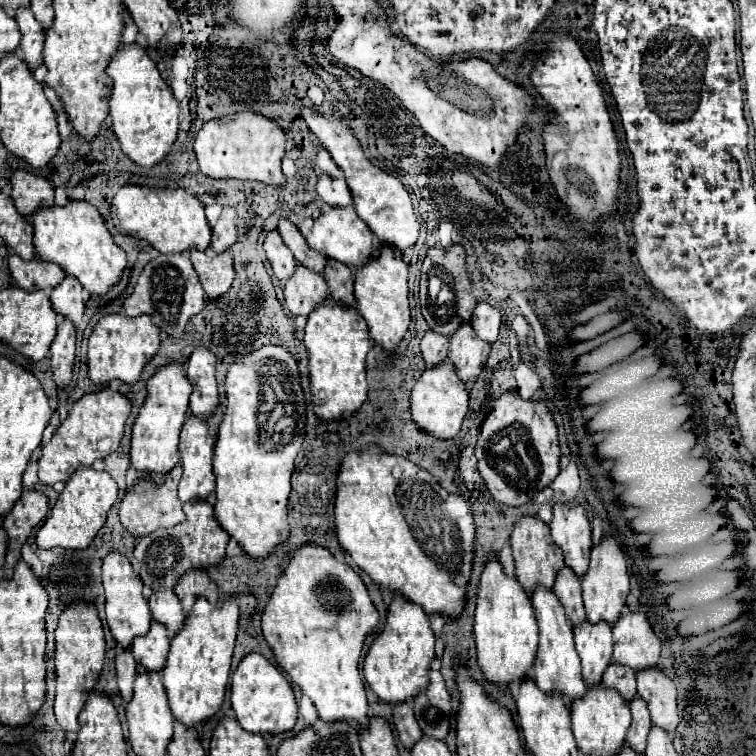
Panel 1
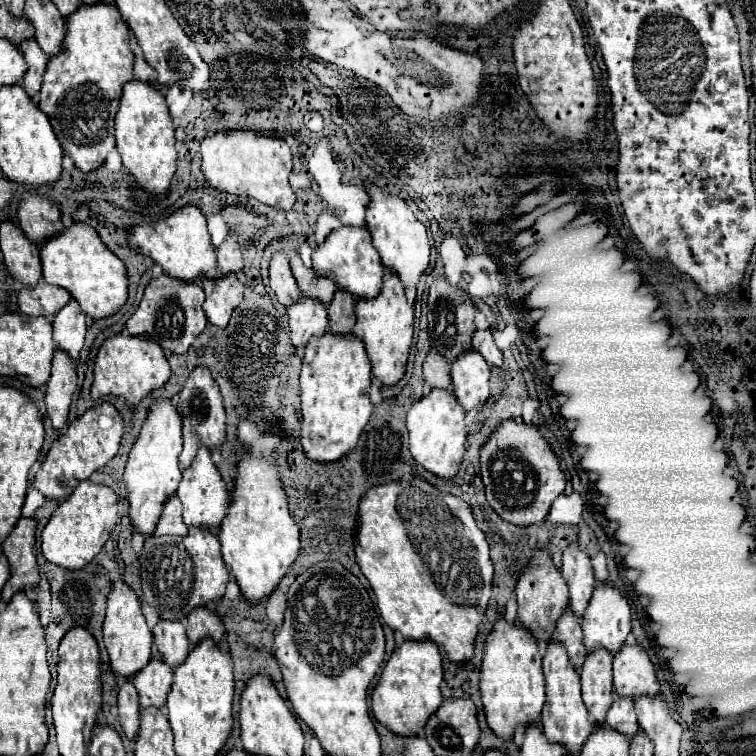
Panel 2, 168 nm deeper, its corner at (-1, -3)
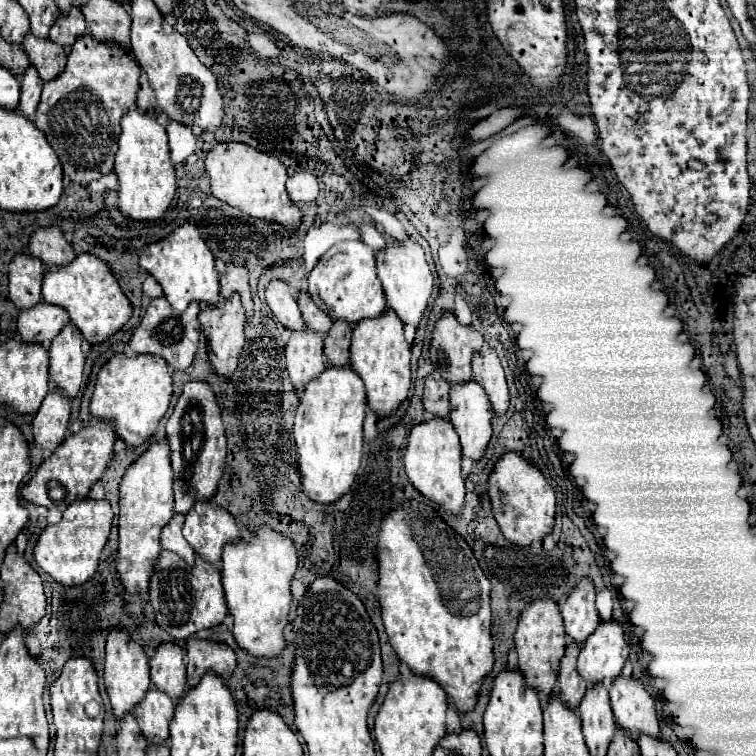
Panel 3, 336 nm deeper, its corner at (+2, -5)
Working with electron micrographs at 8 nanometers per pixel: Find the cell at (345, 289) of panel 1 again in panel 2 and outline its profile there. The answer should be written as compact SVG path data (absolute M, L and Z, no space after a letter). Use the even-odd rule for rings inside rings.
M337 290L331 306L327 308L331 334L339 334L339 336L351 334L351 330L355 326L355 310L353 308L355 308L355 298L351 298L351 294L343 294L341 290Z

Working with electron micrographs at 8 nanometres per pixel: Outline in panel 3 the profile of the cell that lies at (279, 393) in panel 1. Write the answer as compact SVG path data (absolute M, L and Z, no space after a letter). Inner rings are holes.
M258 526L222 552L222 586L228 610L234 616L234 638L240 648L254 656L278 656L284 648L284 626L290 614L290 580L296 572L298 554L288 534Z

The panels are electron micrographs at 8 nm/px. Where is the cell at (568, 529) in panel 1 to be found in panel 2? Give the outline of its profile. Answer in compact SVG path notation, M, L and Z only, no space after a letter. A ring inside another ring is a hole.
M569 546L563 552L563 570L565 582L569 584L569 608L577 618L583 618L585 608L593 596L595 578L591 570L591 560L577 546Z

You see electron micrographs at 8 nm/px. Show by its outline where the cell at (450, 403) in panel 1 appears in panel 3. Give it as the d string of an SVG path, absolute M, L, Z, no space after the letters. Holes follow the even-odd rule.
M432 416L430 420L424 420L412 428L404 452L406 474L416 490L420 490L426 498L438 502L440 506L454 514L458 514L464 504L464 478L460 470L460 458L462 458L460 440L450 420L440 420Z

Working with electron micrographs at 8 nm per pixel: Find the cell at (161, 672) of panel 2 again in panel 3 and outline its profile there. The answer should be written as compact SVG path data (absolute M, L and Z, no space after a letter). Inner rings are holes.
M150 688L148 696L134 708L134 718L148 744L160 744L168 740L168 722L172 718L176 702L164 696L158 688Z

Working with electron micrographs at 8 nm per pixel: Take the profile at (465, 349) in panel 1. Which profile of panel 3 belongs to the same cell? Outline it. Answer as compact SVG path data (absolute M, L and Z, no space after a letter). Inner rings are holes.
M468 380L468 384L452 384L450 386L450 404L452 410L448 414L450 422L454 424L458 436L460 436L460 444L462 444L462 454L470 460L480 460L486 444L492 436L492 404L488 404L488 396L484 396L484 388L480 388L480 384L476 384L474 380Z

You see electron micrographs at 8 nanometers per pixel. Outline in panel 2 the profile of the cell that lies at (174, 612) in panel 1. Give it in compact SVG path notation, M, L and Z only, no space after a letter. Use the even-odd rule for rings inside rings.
M159 620L153 628L153 646L155 646L155 652L169 668L179 666L191 652L191 644L187 640L185 626L181 622Z

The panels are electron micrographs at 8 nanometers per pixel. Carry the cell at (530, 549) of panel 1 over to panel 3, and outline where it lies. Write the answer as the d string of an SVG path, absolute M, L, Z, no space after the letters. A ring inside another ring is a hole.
M540 598L528 604L528 608L524 608L520 614L514 642L518 650L518 666L524 672L528 684L540 690L544 696L550 696L550 692L556 688L558 662L564 656L564 648L568 644L558 604L552 602L552 598Z

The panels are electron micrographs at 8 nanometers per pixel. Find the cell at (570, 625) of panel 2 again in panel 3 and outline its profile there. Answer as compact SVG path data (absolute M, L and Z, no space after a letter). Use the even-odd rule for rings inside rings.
M572 642L566 646L566 652L560 660L560 676L558 676L558 686L560 686L560 698L576 708L588 688L588 684L584 684L584 678L578 674L576 670L576 658L578 658L578 644Z

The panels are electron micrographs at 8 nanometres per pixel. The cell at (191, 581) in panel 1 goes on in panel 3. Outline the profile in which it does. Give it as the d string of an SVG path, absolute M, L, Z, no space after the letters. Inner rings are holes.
M198 634L184 640L186 646L186 662L188 662L188 686L196 686L200 682L200 676L208 670L216 674L232 674L236 666L234 650L226 644L218 644L214 640L204 640Z

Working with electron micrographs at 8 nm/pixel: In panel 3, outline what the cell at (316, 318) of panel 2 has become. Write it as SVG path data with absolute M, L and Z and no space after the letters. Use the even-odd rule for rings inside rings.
M310 328L292 330L290 342L286 344L286 368L294 386L304 386L324 370L324 352L320 332L310 332Z

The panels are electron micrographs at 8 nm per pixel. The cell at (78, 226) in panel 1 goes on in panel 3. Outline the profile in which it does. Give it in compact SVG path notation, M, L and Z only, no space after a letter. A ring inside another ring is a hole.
M90 252L78 254L76 260L72 260L72 264L66 264L64 268L50 268L42 280L42 298L50 304L66 308L70 320L80 328L82 336L90 344L106 340L132 316L130 300L124 296L118 280L110 272L110 268Z

